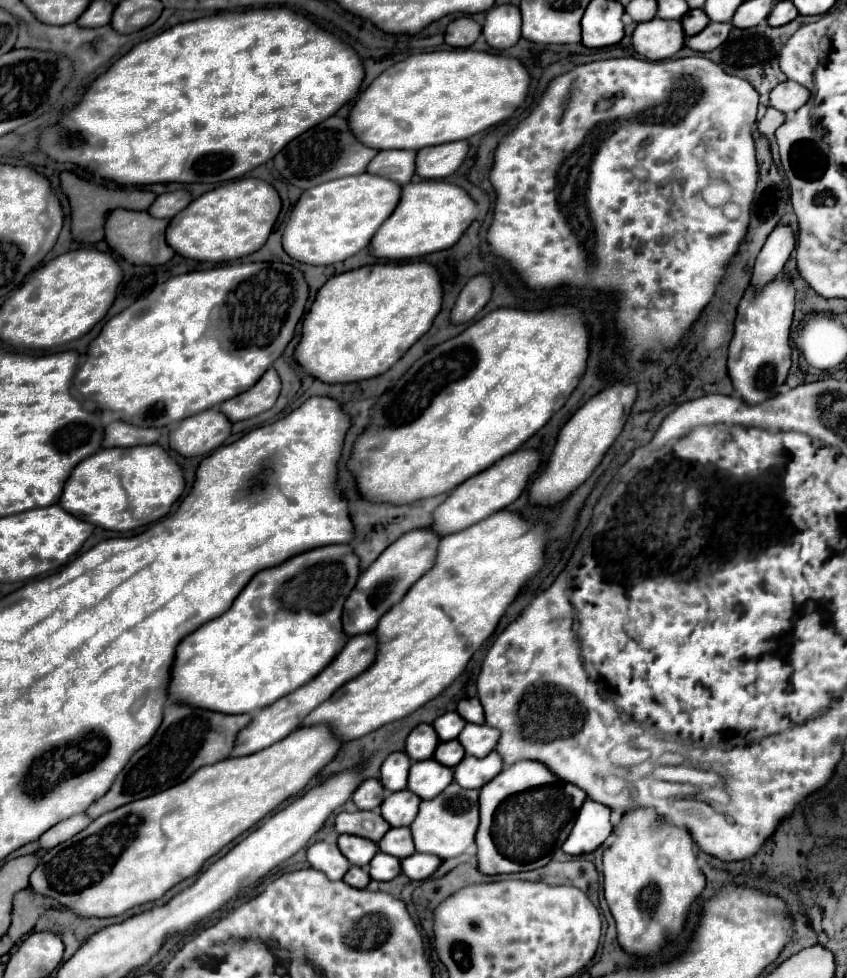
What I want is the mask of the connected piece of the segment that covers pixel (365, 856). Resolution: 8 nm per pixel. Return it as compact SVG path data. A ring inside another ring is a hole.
M340 835L338 837L338 847L342 855L356 867L366 867L370 859L378 853L378 845L356 835Z

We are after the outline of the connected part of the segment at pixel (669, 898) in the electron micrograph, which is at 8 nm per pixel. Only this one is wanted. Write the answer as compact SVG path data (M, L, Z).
M638 807L624 813L614 827L614 843L604 851L604 897L616 919L620 945L634 955L656 953L672 931L680 931L686 911L704 889L704 875L696 863L696 843L688 829L668 823L656 809Z

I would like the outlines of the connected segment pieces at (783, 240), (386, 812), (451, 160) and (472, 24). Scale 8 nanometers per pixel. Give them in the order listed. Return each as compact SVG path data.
M776 227L768 235L768 241L764 243L764 247L756 259L756 265L752 271L752 281L750 281L754 291L762 291L768 283L772 283L782 273L782 267L788 261L792 249L794 249L792 229Z
M396 791L384 799L380 805L380 815L390 823L390 827L410 825L418 813L418 805L420 797L416 797L412 791Z
M468 141L424 147L418 151L416 173L424 179L444 179L462 167L464 159L468 157L468 151L470 151Z
M458 17L450 21L446 29L446 43L452 47L468 47L478 39L480 33L482 33L482 27L474 19Z

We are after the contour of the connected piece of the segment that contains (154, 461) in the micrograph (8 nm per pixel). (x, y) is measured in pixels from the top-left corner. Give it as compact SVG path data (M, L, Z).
M158 443L138 447L108 447L84 459L70 473L60 507L102 529L132 531L166 517L184 493L184 471Z

